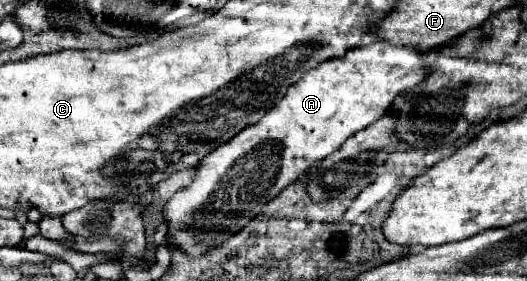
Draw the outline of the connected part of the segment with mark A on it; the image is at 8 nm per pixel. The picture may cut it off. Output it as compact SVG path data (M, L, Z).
M373 42L369 46L351 48L345 56L331 58L319 64L315 70L305 72L303 78L289 86L285 96L277 100L257 124L247 126L229 142L203 156L203 162L195 168L193 182L181 188L171 200L163 204L163 220L167 224L169 236L167 244L173 244L191 258L197 258L207 254L211 246L217 246L223 240L223 234L235 234L245 228L247 222L259 214L259 208L271 202L283 188L293 184L315 162L327 158L349 136L385 116L399 92L417 86L425 78L421 60L423 54L417 50L393 46L391 42Z

